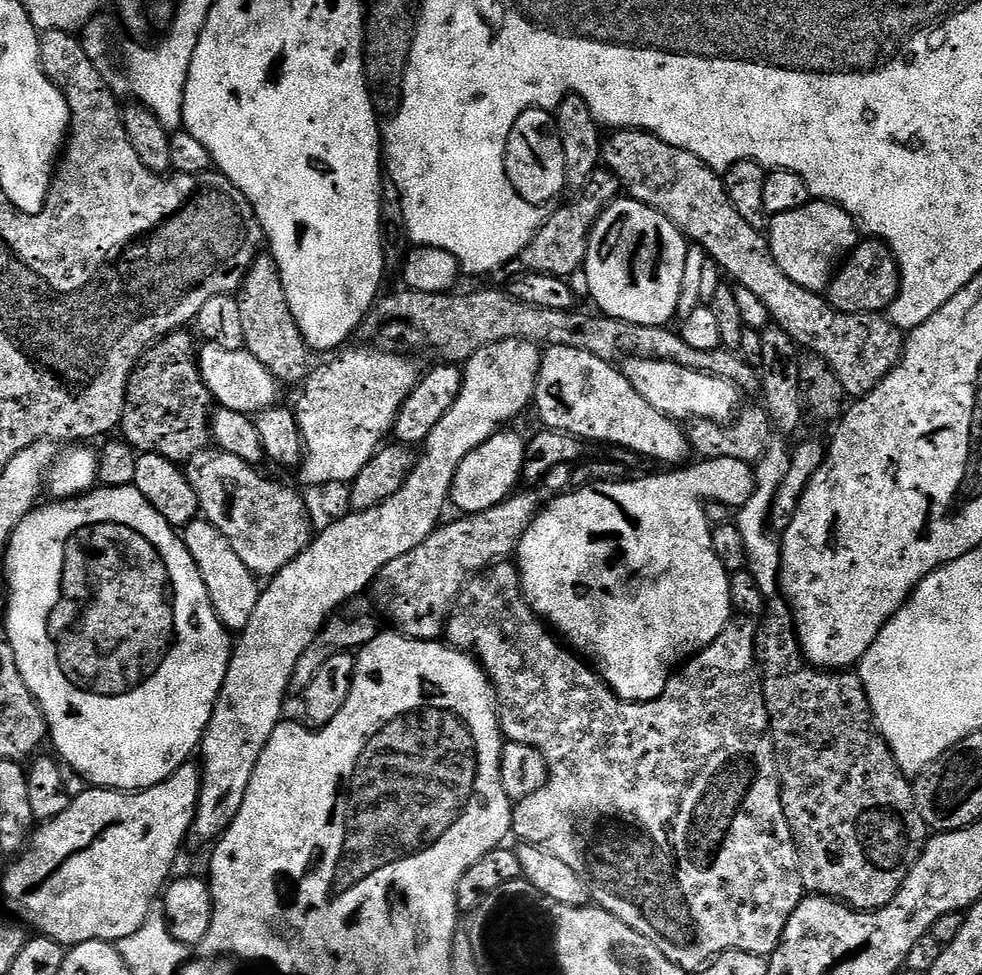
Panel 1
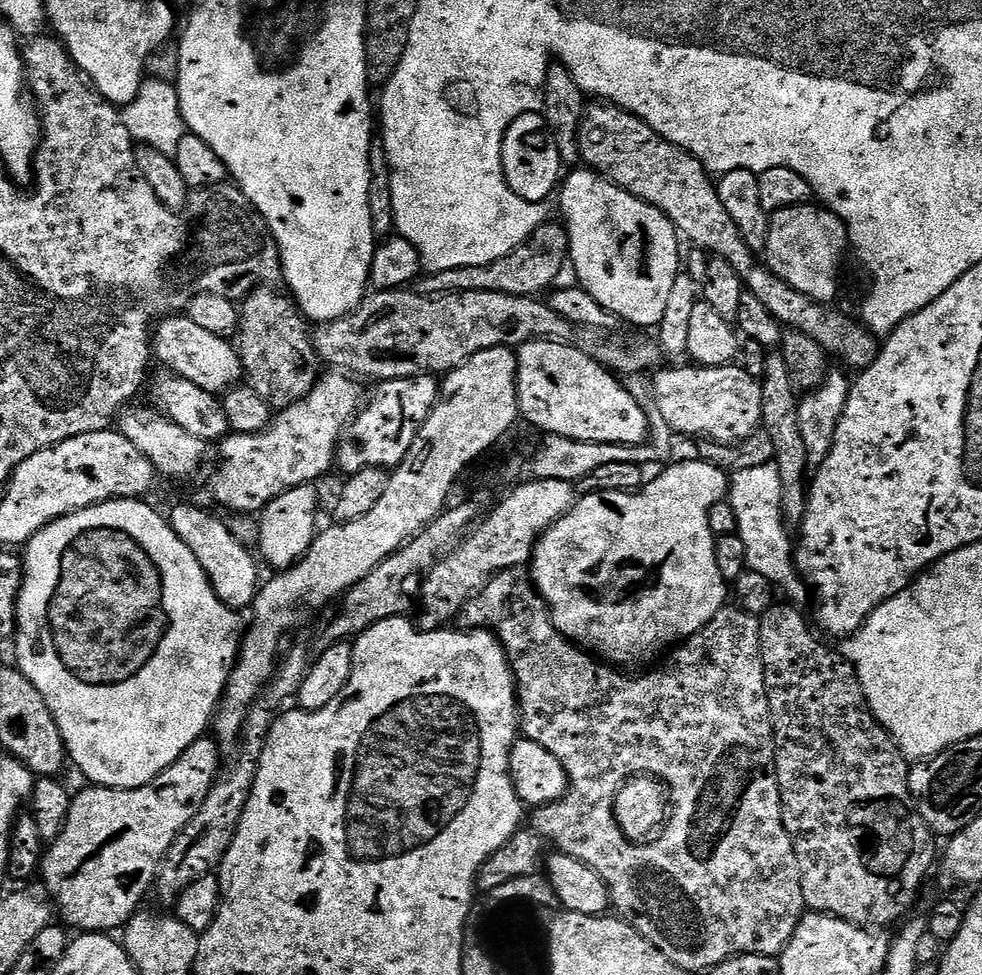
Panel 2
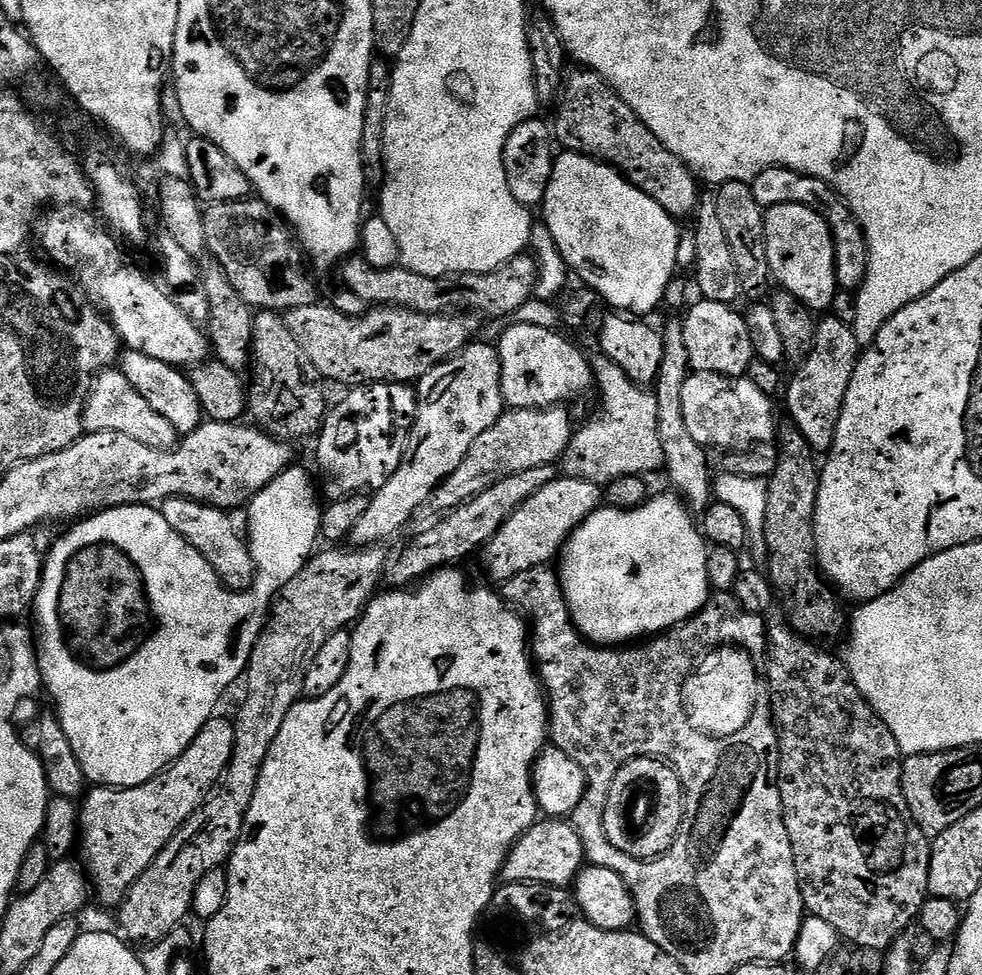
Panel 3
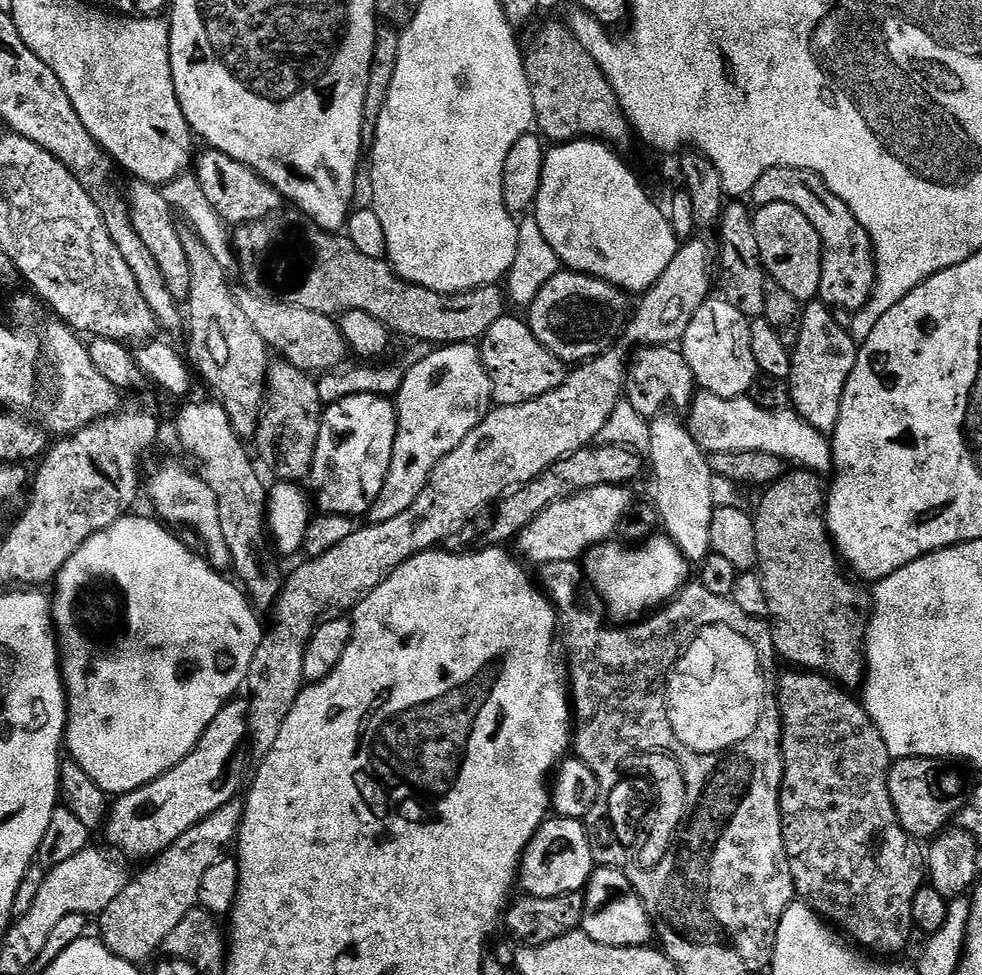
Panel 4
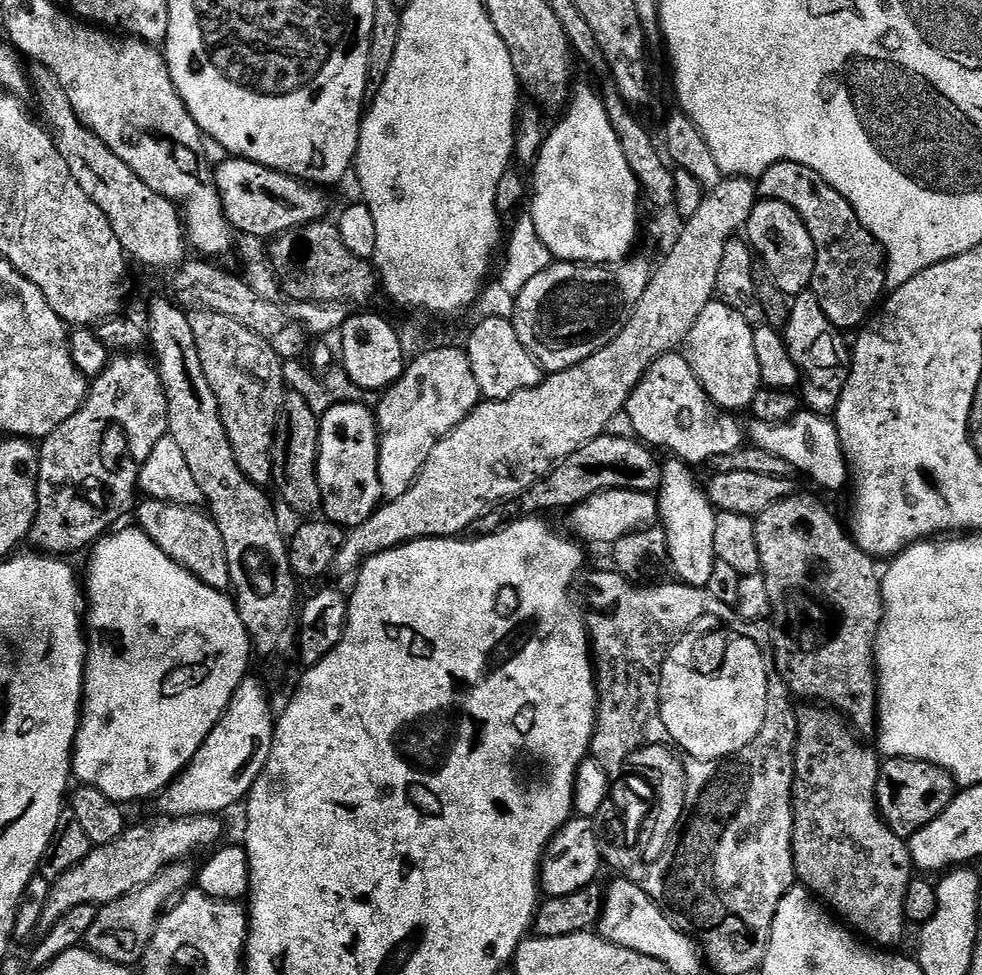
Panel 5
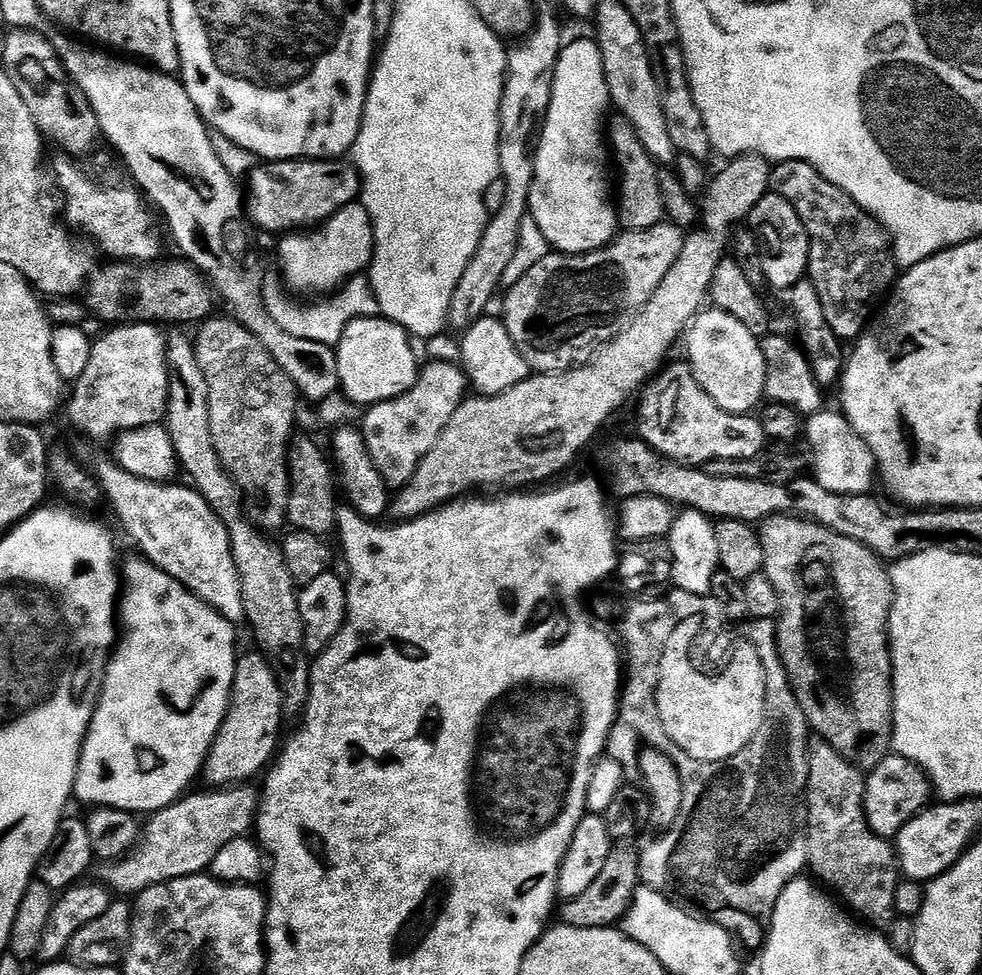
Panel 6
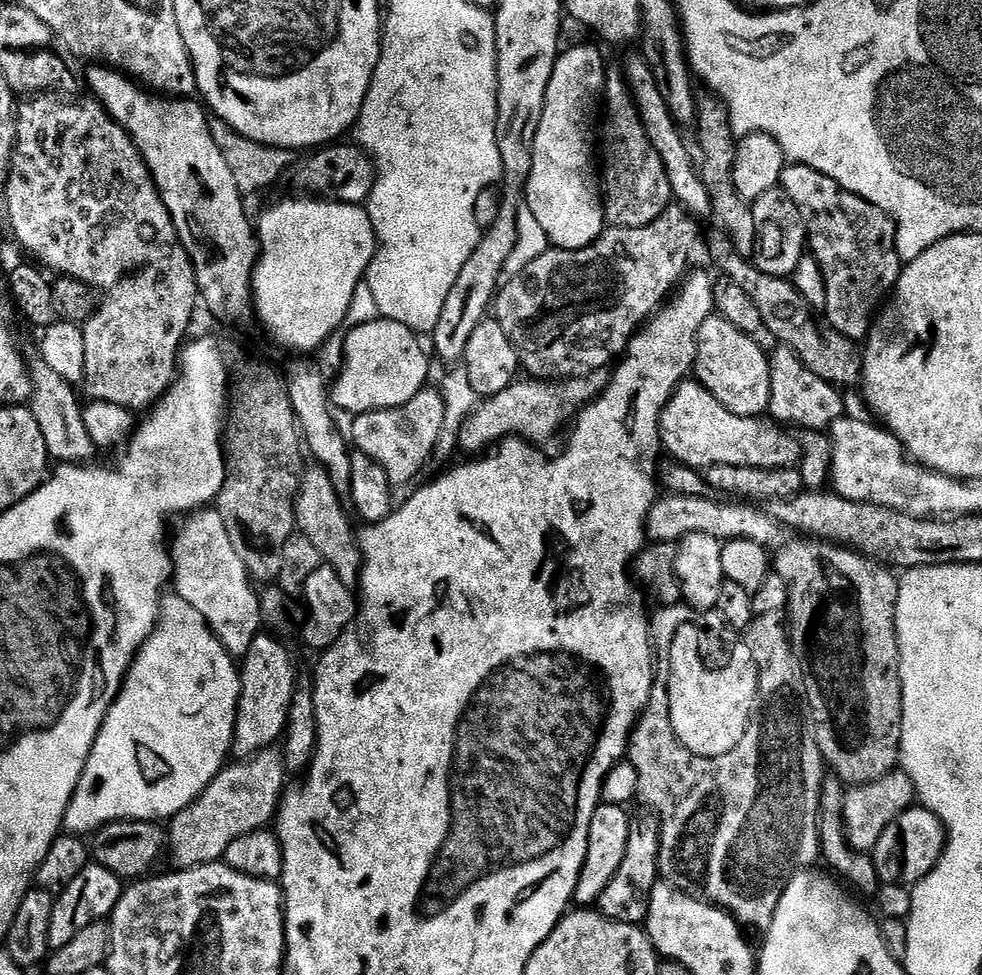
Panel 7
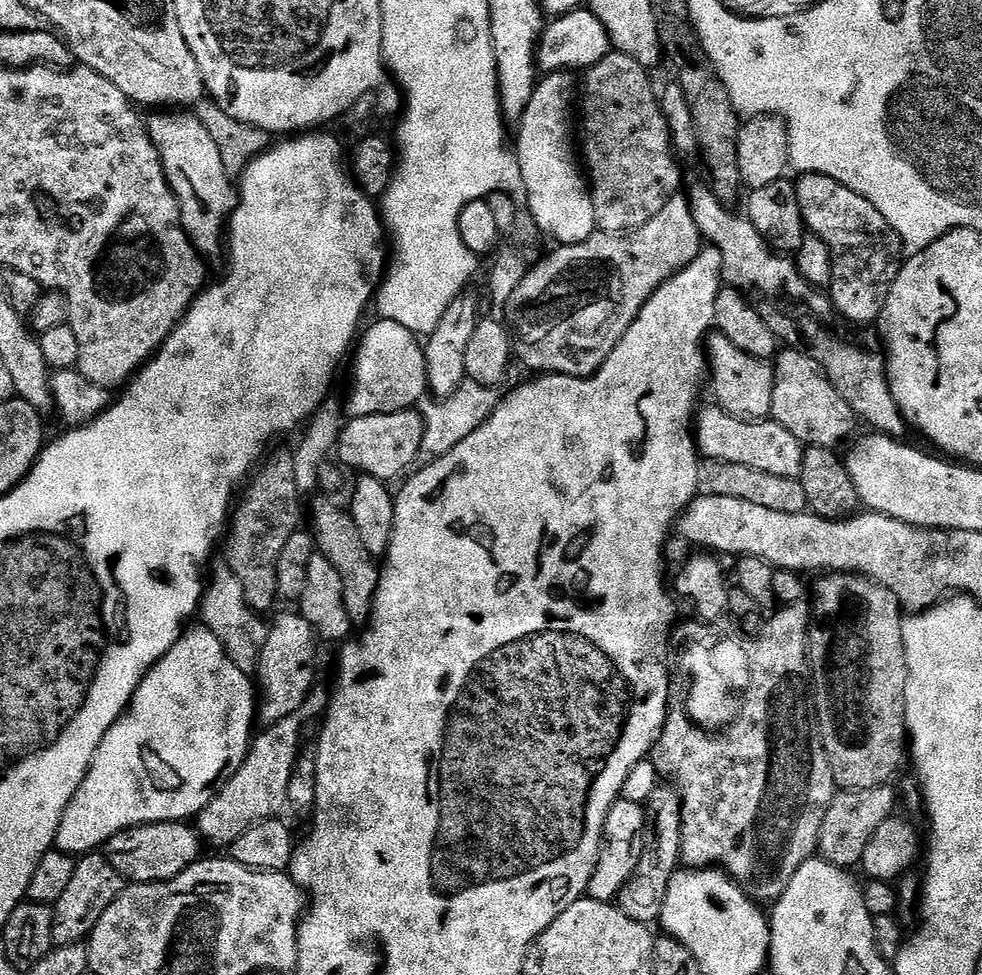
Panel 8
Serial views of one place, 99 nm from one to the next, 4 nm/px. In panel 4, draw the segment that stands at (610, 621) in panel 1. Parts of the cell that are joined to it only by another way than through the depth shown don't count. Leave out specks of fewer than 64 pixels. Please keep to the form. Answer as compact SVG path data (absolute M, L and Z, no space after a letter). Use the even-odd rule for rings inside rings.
M653 534L635 546L624 542L595 544L582 560L582 572L604 595L608 612L616 622L635 621L671 601L689 579L688 568L689 561L685 560L680 547L664 534Z

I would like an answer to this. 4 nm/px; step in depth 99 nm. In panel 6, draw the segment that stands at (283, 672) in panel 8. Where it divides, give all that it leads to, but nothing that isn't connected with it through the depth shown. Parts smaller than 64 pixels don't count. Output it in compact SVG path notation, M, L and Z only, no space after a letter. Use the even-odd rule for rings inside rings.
M251 651L237 659L228 713L204 759L202 780L216 790L255 781L255 776L259 777L273 763L282 740L280 724L285 723L285 718L278 678L274 678L266 658L259 651Z

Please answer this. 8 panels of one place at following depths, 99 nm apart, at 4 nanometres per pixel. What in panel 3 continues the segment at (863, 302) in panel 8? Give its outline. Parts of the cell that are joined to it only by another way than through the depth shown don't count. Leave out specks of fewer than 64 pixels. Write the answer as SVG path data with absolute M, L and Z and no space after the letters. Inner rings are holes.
M767 168L750 183L754 190L754 198L758 198L758 202L766 210L779 204L801 204L822 214L822 218L832 227L832 237L836 243L836 283L841 289L859 289L868 269L868 243L860 223L830 185L789 168Z

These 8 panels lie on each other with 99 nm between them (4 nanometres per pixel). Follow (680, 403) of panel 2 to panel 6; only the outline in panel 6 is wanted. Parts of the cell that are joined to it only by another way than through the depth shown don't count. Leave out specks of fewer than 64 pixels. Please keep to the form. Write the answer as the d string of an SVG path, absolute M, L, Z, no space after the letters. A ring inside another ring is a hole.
M821 410L807 417L802 428L802 436L808 439L808 452L812 455L811 475L823 486L834 494L858 494L859 496L871 493L872 483L875 485L878 480L876 470L876 459L866 446L866 442L850 426L850 422L843 414L843 411L828 412Z

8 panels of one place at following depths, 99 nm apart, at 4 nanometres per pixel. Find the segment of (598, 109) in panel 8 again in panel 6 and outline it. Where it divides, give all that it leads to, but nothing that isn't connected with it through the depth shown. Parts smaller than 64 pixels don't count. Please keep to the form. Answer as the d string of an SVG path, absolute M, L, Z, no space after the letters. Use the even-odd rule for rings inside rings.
M619 114L613 115L606 124L606 140L610 145L610 156L614 161L616 159L616 168L620 171L620 204L615 205L618 224L625 232L637 232L638 230L650 230L650 226L658 226L665 223L664 207L662 206L662 190L660 189L660 172L656 161L646 154L646 146L638 142L638 134L630 122Z

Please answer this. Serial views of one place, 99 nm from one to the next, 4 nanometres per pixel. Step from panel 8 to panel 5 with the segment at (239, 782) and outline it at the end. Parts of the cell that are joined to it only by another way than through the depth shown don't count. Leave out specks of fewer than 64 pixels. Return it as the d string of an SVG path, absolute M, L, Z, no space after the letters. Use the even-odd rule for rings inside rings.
M219 815L159 819L149 824L136 824L133 828L132 825L125 827L123 834L114 838L114 842L101 848L93 847L88 856L78 862L78 866L66 870L66 874L51 881L52 893L46 902L46 910L42 910L39 931L49 932L54 922L58 922L62 914L74 910L74 906L109 904L126 894L139 892L166 866L187 861L188 855L199 848L211 849L221 843L224 824Z

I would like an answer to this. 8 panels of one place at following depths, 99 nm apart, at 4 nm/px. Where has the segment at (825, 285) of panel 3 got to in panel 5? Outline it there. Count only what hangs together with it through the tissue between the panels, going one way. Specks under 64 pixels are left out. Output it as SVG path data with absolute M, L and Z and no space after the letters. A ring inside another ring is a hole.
M760 200L750 214L747 232L747 243L758 257L759 263L775 278L778 290L782 290L789 298L795 298L811 289L816 261L814 242L810 238L810 230L806 230L802 218L793 208L786 206L786 202Z

